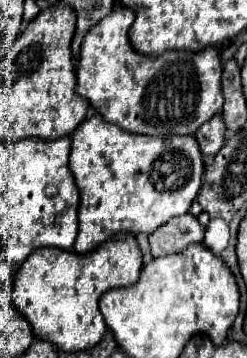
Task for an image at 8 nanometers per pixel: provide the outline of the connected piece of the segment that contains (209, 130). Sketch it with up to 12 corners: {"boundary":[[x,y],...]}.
{"boundary":[[223,115],[195,133],[203,155],[217,155],[225,143]]}

